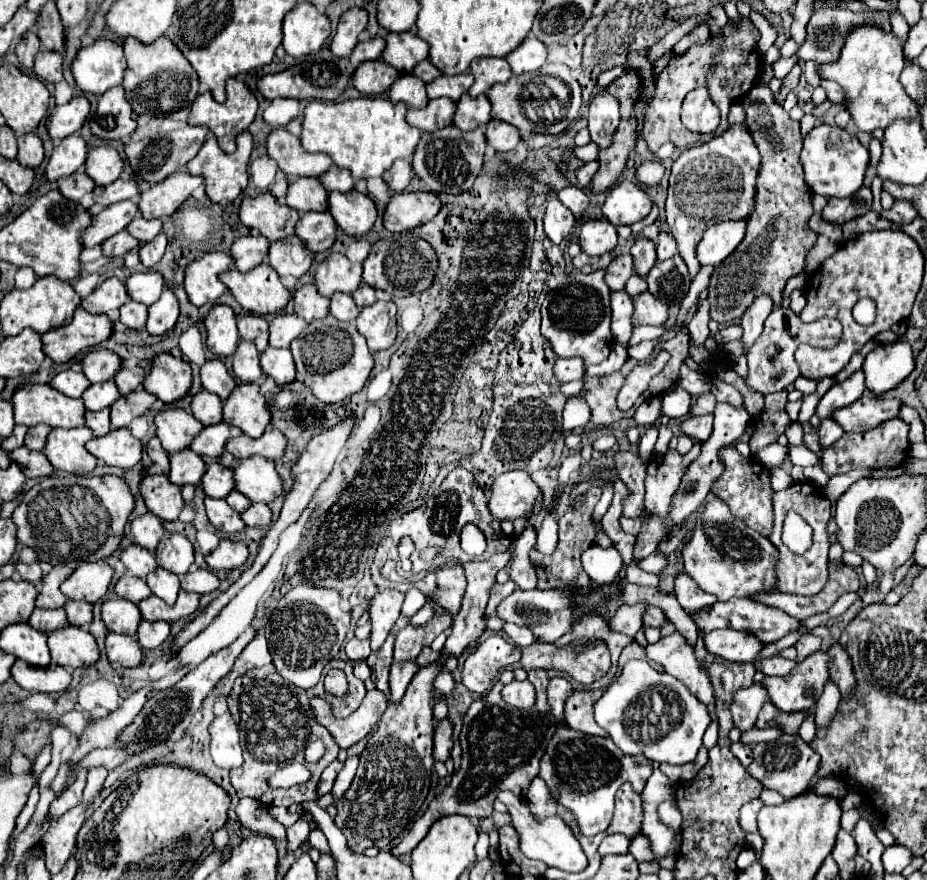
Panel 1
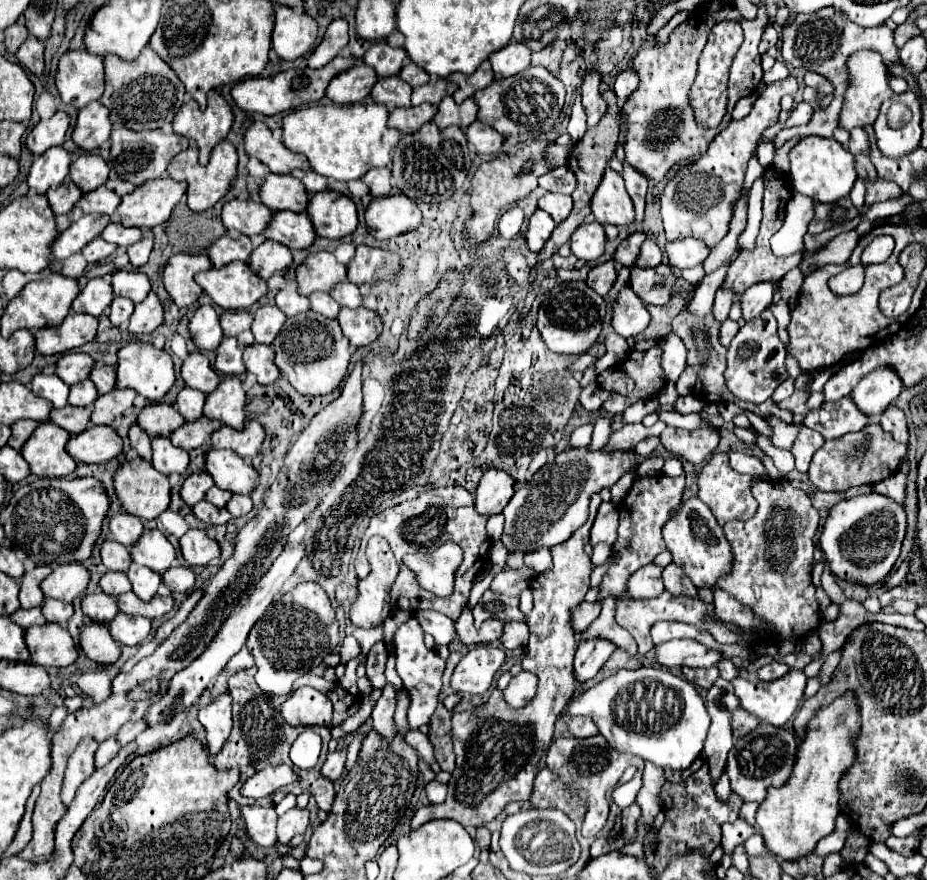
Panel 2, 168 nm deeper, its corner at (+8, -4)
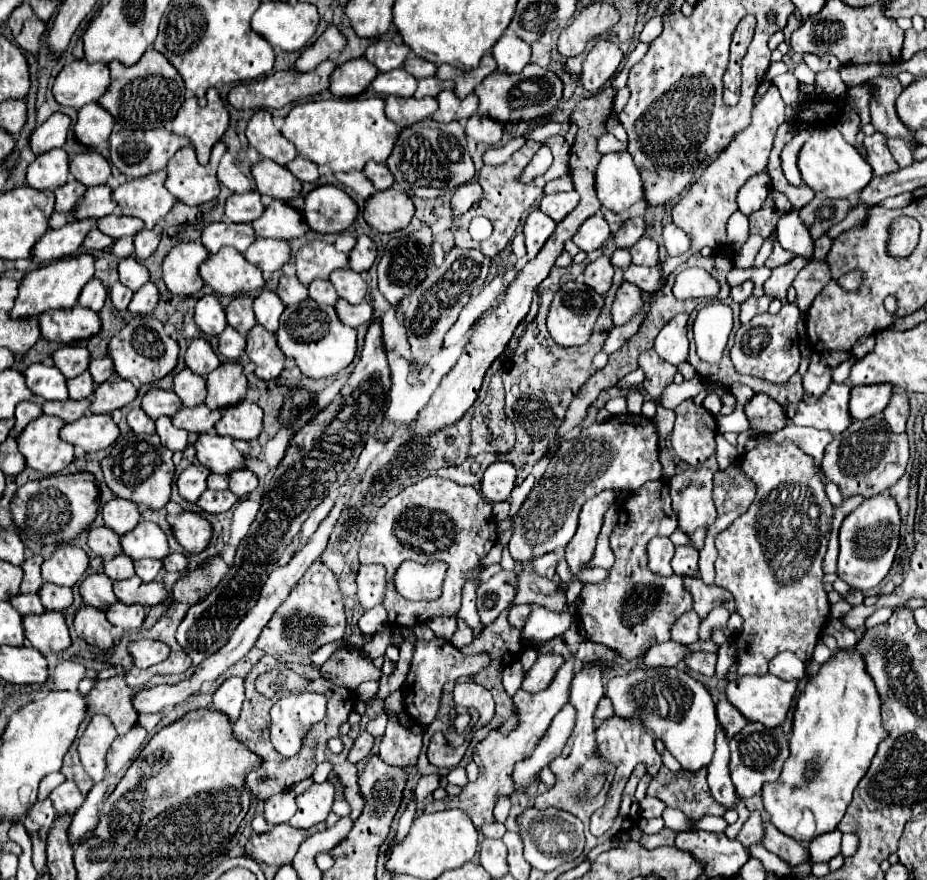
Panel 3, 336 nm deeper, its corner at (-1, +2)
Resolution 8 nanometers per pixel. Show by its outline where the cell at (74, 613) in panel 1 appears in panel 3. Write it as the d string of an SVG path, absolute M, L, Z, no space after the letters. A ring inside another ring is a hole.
M43 583L43 587L39 589L39 597L47 611L65 611L73 603L71 589L53 583Z

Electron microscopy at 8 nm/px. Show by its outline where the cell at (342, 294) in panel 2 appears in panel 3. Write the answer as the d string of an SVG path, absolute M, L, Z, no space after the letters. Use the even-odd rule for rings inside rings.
M349 267L333 271L331 277L329 277L329 281L333 283L337 295L339 295L341 299L349 301L351 305L357 305L357 303L361 303L361 301L365 299L367 283L365 283L365 279L363 279L359 273L351 271Z

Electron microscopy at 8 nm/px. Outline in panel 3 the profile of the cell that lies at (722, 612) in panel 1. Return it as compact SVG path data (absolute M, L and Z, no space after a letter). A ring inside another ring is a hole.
M649 481L647 485L639 487L637 491L633 491L633 495L629 495L629 499L623 503L621 511L619 511L619 521L617 527L611 533L611 551L615 553L615 565L611 567L609 575L601 581L601 583L593 583L593 585L585 585L579 593L581 601L583 601L583 609L579 609L579 625L583 625L585 629L585 639L593 641L593 643L601 643L609 649L613 649L617 653L617 657L623 659L635 659L641 657L641 647L655 639L657 643L669 641L671 639L671 625L675 623L675 619L687 611L693 609L693 601L689 593L683 593L683 583L681 579L669 579L669 577L661 577L649 571L647 567L647 541L651 537L669 537L677 527L673 509L671 509L671 497L667 493L667 483L665 481Z

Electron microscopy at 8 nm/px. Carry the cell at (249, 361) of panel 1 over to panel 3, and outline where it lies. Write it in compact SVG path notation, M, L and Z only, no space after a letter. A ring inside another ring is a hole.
M227 325L219 335L219 353L229 361L241 361L245 357L245 337Z

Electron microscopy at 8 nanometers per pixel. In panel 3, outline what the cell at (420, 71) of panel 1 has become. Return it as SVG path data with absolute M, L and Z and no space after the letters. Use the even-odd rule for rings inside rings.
M409 55L409 57L407 57L407 61L403 63L403 69L405 69L405 71L409 71L415 79L433 77L433 75L435 75L435 71L437 71L435 63L431 63L431 61L423 61L423 59L415 57L415 55Z

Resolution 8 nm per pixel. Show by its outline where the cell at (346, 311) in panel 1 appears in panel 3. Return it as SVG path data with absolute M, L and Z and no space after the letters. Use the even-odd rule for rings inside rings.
M323 279L311 281L311 285L309 285L309 297L313 301L317 301L317 303L323 303L323 305L335 305L335 301L337 301L335 287L329 281L323 281Z

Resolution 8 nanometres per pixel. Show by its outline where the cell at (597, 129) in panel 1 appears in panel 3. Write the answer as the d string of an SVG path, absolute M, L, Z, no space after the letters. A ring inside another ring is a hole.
M599 39L591 47L591 51L587 53L587 57L583 61L581 85L587 91L597 93L613 77L621 59L623 59L623 53L621 53L619 45L615 45L611 41L605 41L605 39Z

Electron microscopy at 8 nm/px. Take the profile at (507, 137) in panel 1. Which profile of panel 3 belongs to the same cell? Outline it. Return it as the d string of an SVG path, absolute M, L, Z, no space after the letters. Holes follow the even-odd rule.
M471 115L465 125L465 133L477 143L497 145L503 137L503 125L499 125L499 121L491 121L489 117Z

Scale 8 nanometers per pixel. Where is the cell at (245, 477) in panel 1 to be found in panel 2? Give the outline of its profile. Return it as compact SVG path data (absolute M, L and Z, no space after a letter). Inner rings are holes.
M210 449L206 453L206 471L220 489L240 495L252 495L260 479L254 465L232 451Z

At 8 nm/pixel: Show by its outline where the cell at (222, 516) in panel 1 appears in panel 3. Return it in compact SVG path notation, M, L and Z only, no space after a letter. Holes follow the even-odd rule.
M207 489L199 497L199 501L197 501L197 505L203 511L207 511L207 513L223 513L223 511L229 511L235 503L237 503L237 497L229 489L225 489L225 491L211 491L211 489Z

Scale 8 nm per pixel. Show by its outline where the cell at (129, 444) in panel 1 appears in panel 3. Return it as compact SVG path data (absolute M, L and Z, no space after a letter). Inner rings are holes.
M83 415L81 419L63 425L61 439L81 447L83 451L107 449L119 437L119 427L111 415Z

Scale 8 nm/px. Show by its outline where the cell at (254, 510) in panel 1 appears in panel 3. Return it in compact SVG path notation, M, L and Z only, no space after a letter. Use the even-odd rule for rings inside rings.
M235 469L229 473L229 489L237 497L245 497L257 489L257 477L249 469Z

